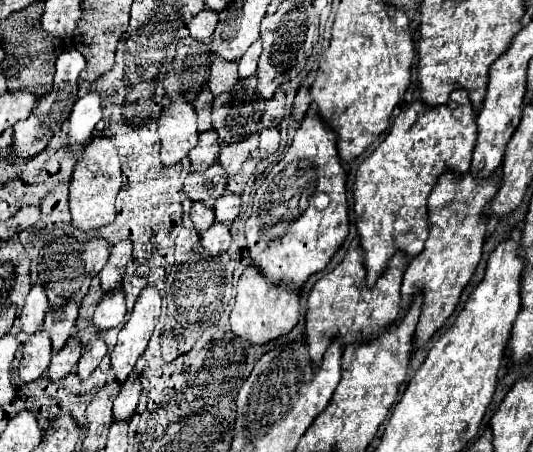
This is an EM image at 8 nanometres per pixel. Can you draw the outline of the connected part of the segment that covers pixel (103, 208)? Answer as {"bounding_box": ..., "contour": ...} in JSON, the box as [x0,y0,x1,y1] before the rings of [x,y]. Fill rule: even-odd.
{"bounding_box":[70,137,122,231],"contour":[[[94,137],[84,149],[80,161],[74,165],[72,181],[70,181],[70,213],[72,225],[82,231],[92,231],[104,227],[114,221],[114,201],[122,187],[120,161],[116,145],[108,137]]]}

